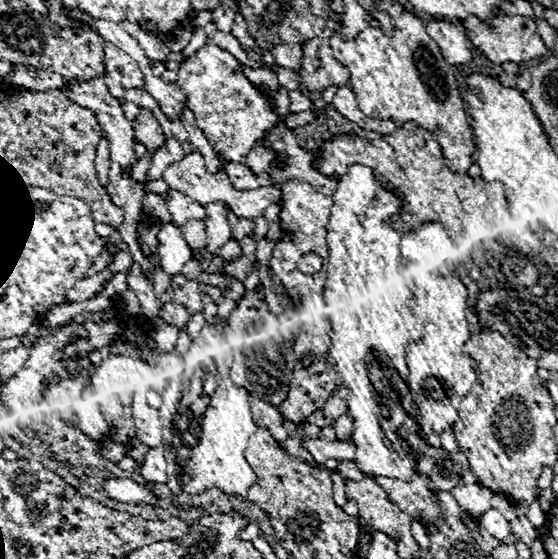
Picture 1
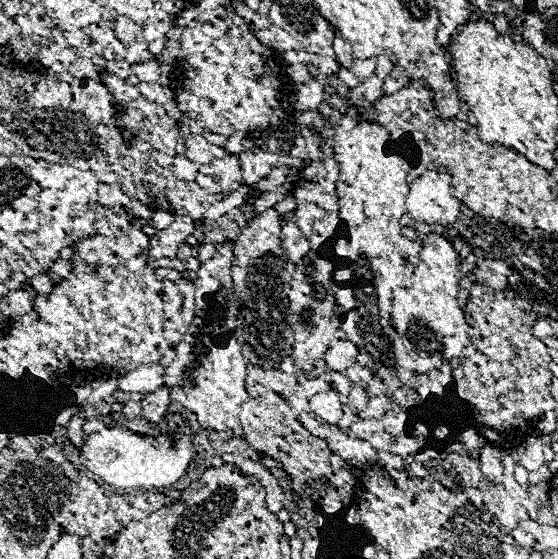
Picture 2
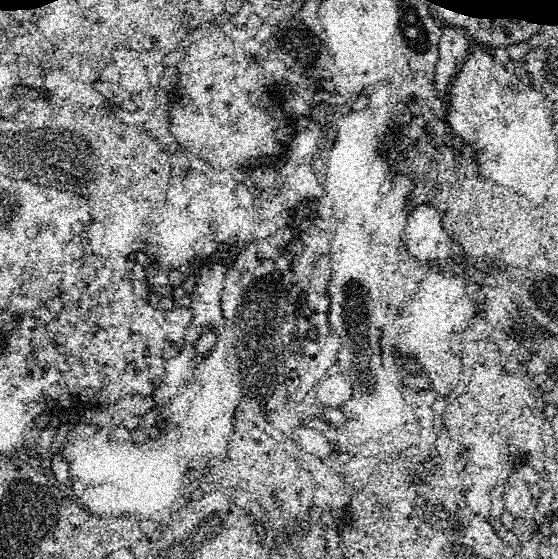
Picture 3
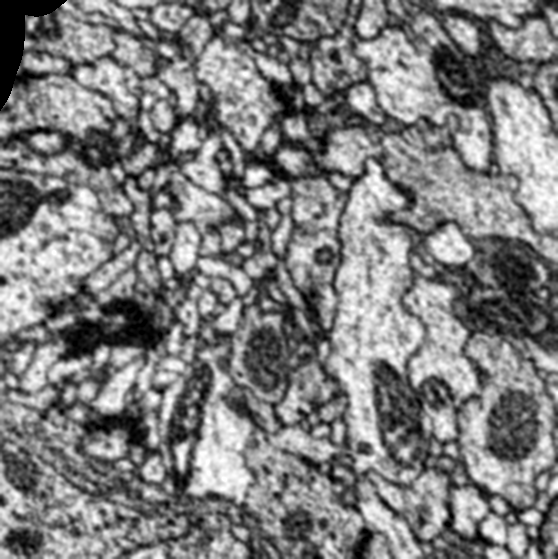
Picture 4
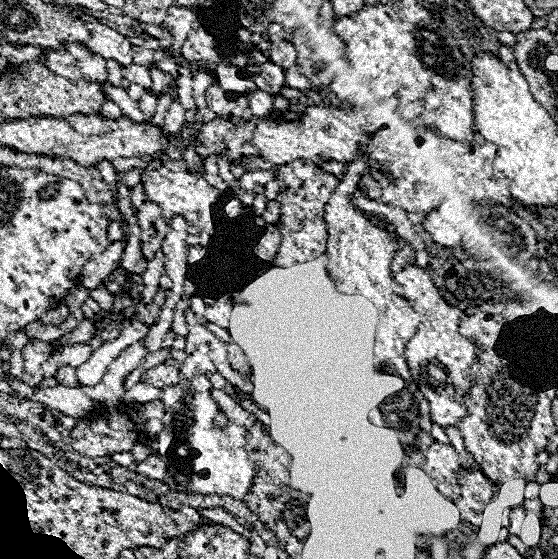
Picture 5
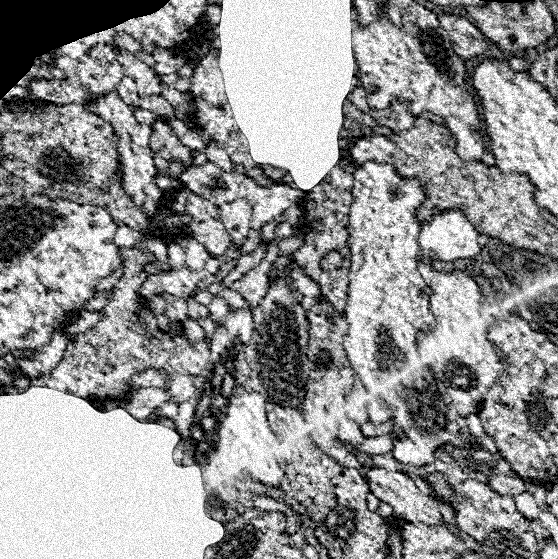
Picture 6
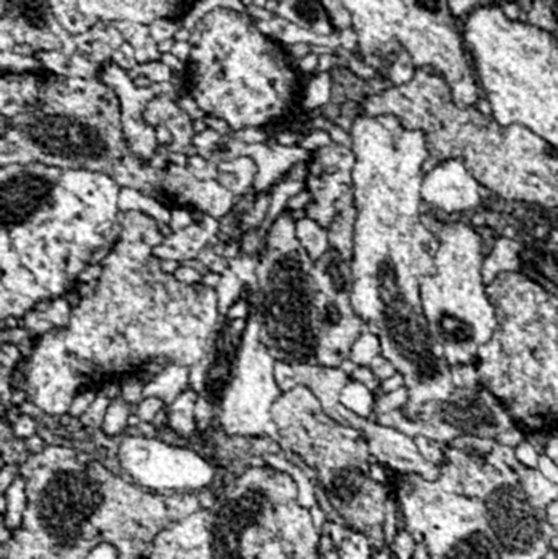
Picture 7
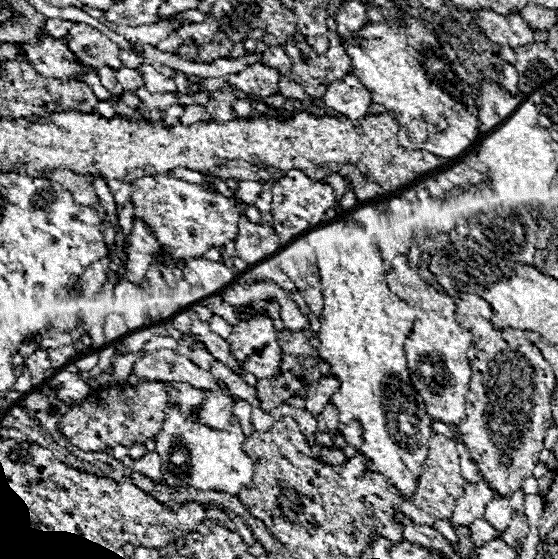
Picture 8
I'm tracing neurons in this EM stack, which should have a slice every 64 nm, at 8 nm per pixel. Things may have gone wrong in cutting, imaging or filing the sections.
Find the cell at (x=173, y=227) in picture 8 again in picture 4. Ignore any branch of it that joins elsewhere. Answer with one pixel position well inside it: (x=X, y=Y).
(x=193, y=204)

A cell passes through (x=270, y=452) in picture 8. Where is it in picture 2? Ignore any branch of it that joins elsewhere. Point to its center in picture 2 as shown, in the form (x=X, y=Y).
(x=271, y=427)

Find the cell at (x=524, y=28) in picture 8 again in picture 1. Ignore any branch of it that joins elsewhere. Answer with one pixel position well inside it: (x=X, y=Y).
(x=514, y=40)

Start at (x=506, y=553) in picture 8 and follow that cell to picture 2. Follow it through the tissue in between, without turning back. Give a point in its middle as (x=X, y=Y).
(x=540, y=538)

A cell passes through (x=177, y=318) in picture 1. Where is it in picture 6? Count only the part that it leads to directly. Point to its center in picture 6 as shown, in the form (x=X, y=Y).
(x=198, y=312)

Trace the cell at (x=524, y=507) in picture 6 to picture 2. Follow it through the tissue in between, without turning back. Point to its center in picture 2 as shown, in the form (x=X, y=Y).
(x=491, y=457)

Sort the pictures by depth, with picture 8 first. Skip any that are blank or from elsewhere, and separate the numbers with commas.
8, 5, 4, 1, 6, 7, 2, 3

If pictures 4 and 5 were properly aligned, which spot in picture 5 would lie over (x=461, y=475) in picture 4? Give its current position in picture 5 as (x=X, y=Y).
(x=462, y=450)

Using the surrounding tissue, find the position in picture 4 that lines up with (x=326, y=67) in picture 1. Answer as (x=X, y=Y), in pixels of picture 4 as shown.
(x=344, y=59)

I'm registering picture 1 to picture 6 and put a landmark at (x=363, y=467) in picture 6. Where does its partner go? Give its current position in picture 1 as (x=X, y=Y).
(x=333, y=469)

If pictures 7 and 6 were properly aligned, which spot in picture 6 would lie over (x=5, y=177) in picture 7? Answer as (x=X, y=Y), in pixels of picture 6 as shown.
(x=4, y=206)

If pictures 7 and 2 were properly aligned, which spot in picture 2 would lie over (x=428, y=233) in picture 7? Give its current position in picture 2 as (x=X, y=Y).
(x=407, y=249)

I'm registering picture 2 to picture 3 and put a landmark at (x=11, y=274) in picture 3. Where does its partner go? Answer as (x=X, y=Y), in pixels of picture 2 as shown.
(x=18, y=250)

